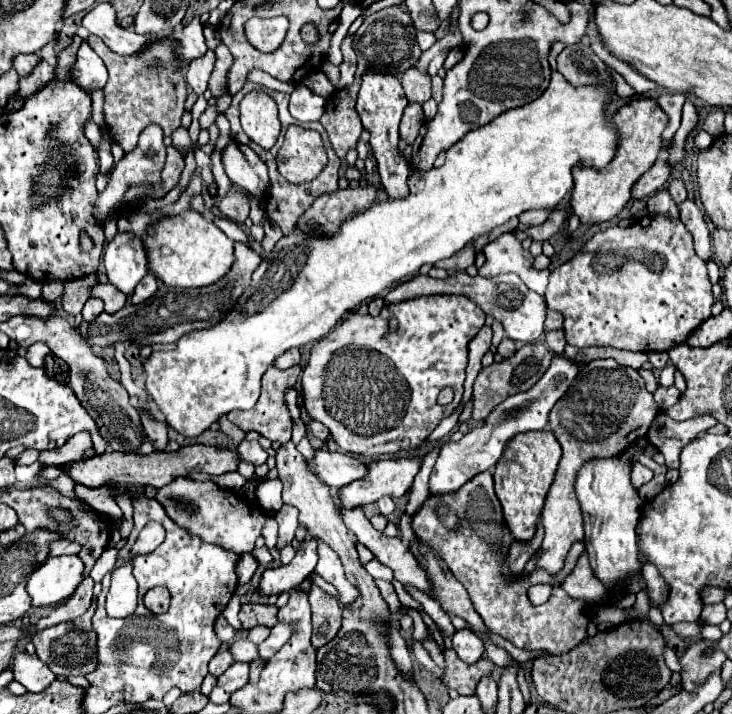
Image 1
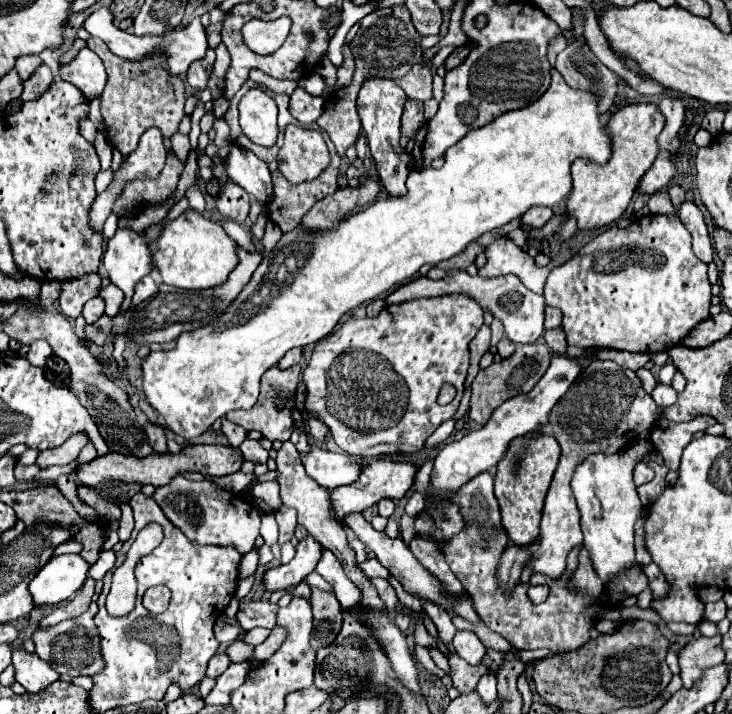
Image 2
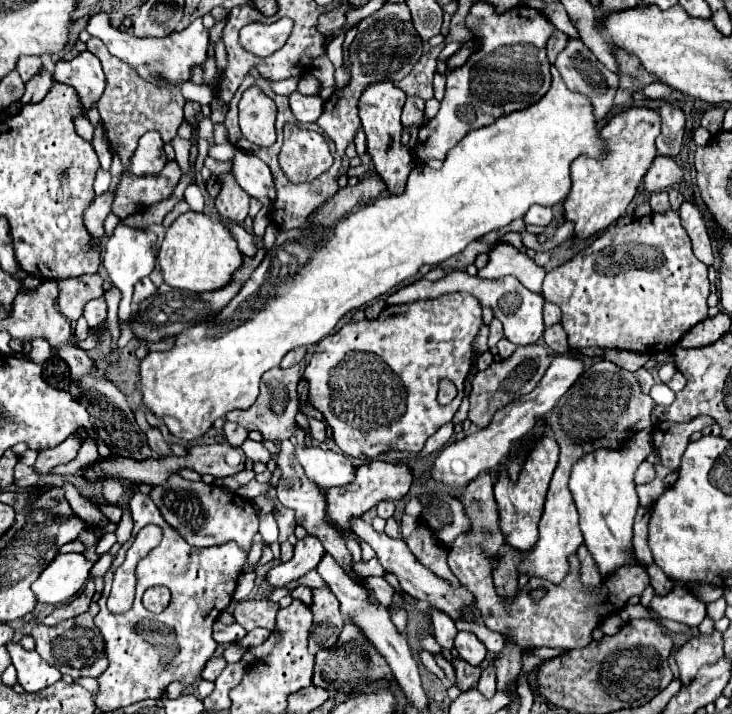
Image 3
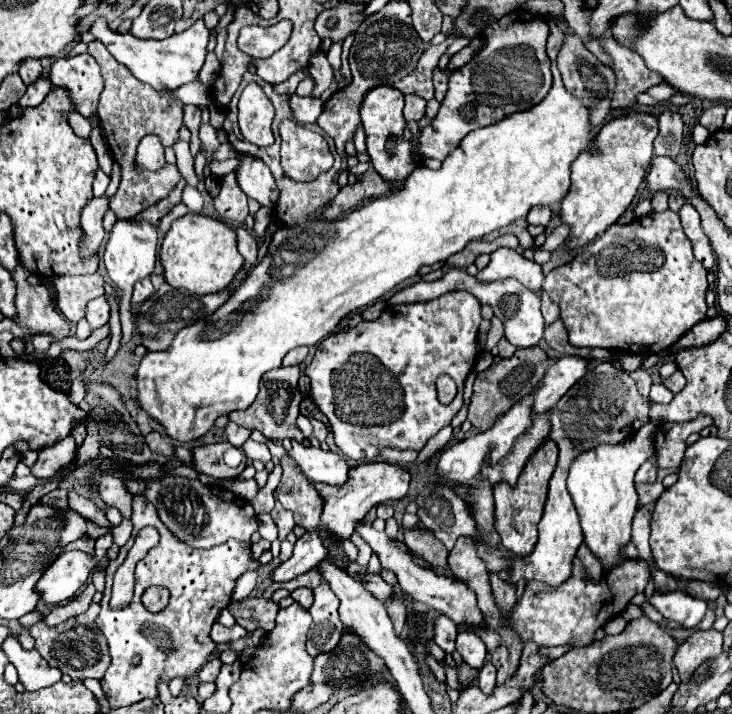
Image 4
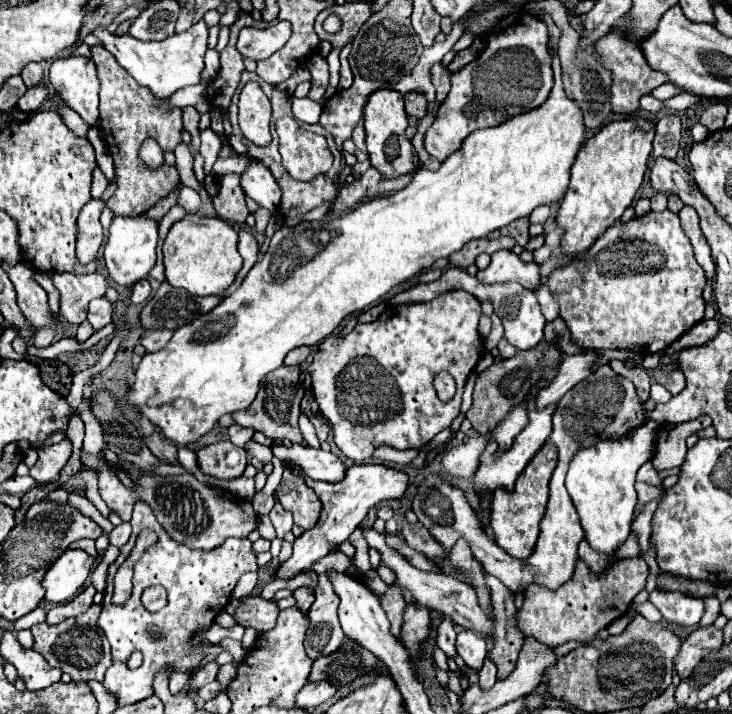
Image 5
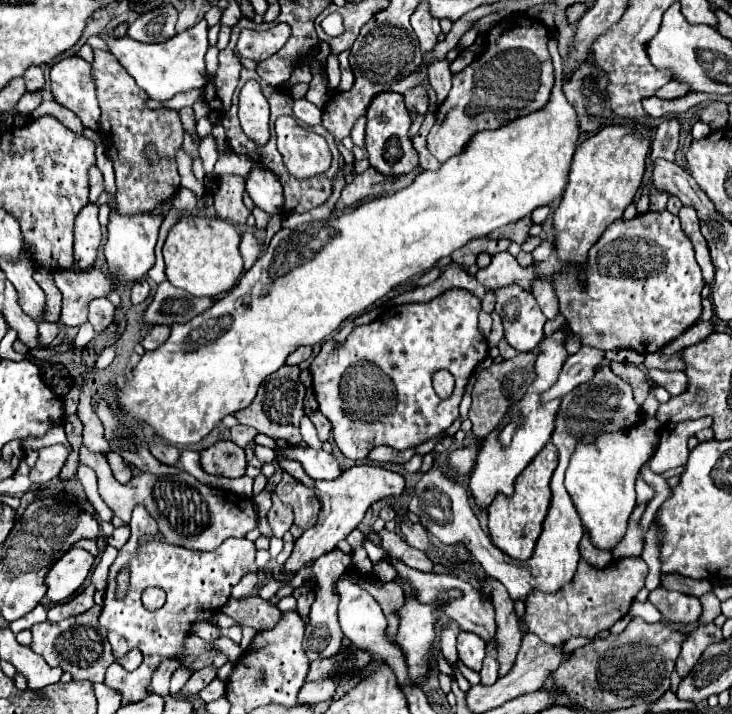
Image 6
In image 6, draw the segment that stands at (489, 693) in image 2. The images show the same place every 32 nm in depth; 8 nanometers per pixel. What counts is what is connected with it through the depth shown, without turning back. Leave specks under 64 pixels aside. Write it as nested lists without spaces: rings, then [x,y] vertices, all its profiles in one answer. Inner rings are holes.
[[[488,652],[484,658],[484,668],[480,670],[480,678],[482,684],[494,684],[498,680],[498,660],[494,658],[492,652]]]

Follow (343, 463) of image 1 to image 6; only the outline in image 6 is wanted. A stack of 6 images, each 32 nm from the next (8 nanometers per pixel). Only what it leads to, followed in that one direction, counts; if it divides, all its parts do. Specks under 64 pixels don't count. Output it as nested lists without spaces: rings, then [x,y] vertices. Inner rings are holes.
[[[296,446],[296,448],[282,450],[282,454],[298,460],[304,466],[306,474],[314,480],[334,480],[342,474],[336,458],[324,450],[314,450],[308,446]]]

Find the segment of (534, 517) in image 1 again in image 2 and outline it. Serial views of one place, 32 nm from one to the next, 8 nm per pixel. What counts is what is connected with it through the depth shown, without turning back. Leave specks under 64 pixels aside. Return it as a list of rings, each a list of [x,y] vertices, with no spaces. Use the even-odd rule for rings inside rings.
[[[534,432],[516,438],[506,456],[498,464],[496,482],[494,482],[494,494],[500,504],[502,514],[502,528],[506,528],[506,534],[512,544],[516,546],[530,546],[538,538],[538,524],[542,516],[544,498],[550,486],[550,480],[554,476],[554,470],[558,466],[560,448],[558,442],[544,432]]]

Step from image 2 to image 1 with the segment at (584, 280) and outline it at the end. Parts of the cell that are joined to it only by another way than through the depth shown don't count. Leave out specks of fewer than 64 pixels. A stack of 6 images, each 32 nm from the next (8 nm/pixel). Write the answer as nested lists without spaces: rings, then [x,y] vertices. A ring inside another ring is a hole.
[[[646,216],[638,222],[634,222],[628,228],[620,228],[620,226],[610,226],[604,232],[598,232],[596,236],[592,236],[584,248],[566,264],[554,268],[550,272],[550,282],[546,286],[546,304],[548,308],[554,308],[558,312],[562,312],[564,316],[564,332],[566,332],[566,342],[570,346],[578,346],[578,348],[586,348],[586,346],[612,346],[612,348],[620,348],[620,350],[632,350],[632,352],[666,352],[682,342],[686,342],[686,338],[692,334],[694,328],[698,328],[704,320],[708,320],[710,308],[712,308],[712,284],[708,280],[708,272],[706,272],[706,262],[698,260],[692,240],[690,240],[690,232],[686,230],[686,226],[680,220],[672,220],[666,216]]]

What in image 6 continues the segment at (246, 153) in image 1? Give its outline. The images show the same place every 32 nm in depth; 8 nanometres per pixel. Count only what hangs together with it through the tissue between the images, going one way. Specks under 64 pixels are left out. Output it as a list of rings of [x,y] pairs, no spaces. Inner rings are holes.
[[[254,164],[252,172],[246,178],[246,192],[256,204],[256,208],[264,210],[266,214],[282,214],[284,196],[282,196],[282,184],[278,178],[264,168],[262,164]]]

